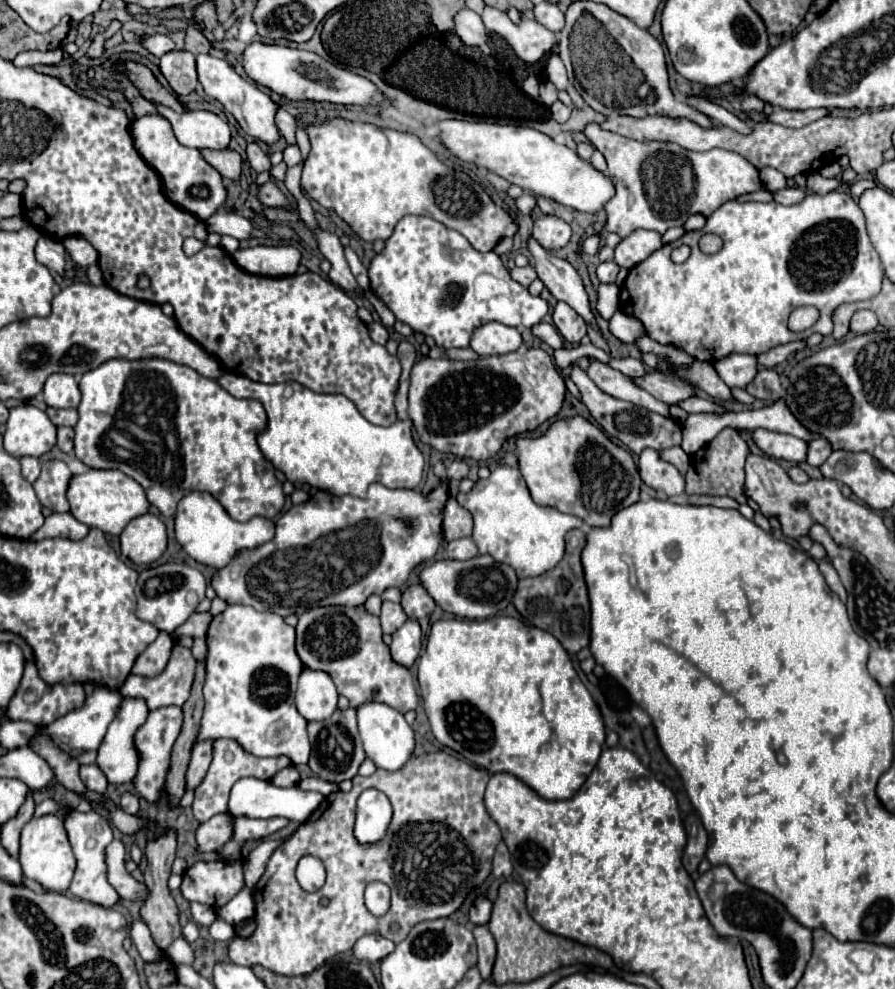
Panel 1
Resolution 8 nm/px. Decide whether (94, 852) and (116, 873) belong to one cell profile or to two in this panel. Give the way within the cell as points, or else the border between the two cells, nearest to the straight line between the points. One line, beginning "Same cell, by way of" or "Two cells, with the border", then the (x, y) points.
Two cells, with the border (115, 837), (106, 850), (107, 879), (117, 890), (122, 900)

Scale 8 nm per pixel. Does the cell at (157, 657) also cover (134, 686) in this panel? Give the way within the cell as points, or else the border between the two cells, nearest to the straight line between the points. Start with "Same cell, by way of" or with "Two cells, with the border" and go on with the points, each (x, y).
Two cells, with the border (131, 674), (140, 675), (141, 677), (153, 678), (163, 673), (165, 667), (167, 667), (168, 662), (170, 661), (172, 650), (175, 643)

